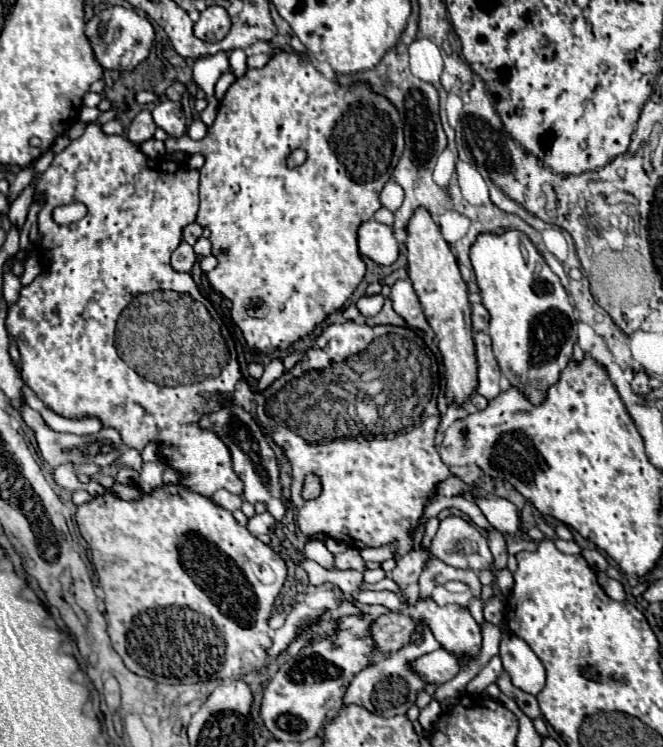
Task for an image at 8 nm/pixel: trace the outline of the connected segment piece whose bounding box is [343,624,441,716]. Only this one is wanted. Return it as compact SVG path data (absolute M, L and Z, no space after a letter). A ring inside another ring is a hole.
M419 624L419 630L423 634L423 642L421 644L411 644L401 648L399 652L391 654L389 658L381 658L377 662L373 662L371 666L363 668L349 684L345 698L343 698L343 706L347 704L359 704L363 708L375 708L373 714L381 714L381 716L395 716L395 714L405 714L409 710L409 706L415 702L415 694L417 690L421 690L425 686L425 682L413 674L409 670L409 660L425 654L425 652L433 652L437 648L441 648L441 644L433 638L431 630Z

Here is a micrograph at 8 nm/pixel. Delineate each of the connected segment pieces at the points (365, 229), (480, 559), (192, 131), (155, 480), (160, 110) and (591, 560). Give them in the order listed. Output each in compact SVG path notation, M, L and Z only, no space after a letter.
M367 220L359 228L359 252L377 264L391 266L399 258L399 242L395 240L391 226Z
M449 516L441 520L439 530L431 542L431 552L445 564L459 570L483 570L493 566L493 556L487 538L479 528L465 518Z
M199 118L193 120L191 126L189 126L189 130L187 130L187 136L189 136L191 140L201 140L205 134L207 134L207 126L205 126Z
M145 462L145 464L143 464L143 468L141 468L141 472L139 472L139 480L141 480L139 486L143 488L145 494L149 494L149 492L153 492L155 488L161 488L161 486L163 486L161 472L163 472L163 464L159 464L159 462L155 462L155 464Z
M161 100L155 108L153 108L153 120L159 128L163 128L169 136L181 136L185 134L187 128L187 120L181 108L181 102L173 102L173 100Z
M583 549L581 555L596 570L606 571L609 566L607 559L598 549Z

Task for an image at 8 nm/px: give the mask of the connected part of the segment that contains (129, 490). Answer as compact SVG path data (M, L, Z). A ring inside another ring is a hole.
M113 484L109 492L113 492L115 496L119 496L121 500L127 500L127 502L131 502L131 500L139 500L139 496L143 494L141 490L135 488L135 484Z

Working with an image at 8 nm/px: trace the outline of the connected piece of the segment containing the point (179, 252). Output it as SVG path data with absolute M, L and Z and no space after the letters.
M181 242L179 248L171 256L171 266L179 272L191 272L195 260L197 260L197 256L195 256L193 248L187 242Z

